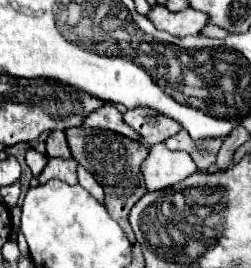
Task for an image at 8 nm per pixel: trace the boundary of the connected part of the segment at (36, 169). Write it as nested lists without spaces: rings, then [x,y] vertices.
[[[33,148],[27,152],[27,166],[31,168],[33,176],[39,176],[41,170],[45,168],[45,164],[47,164],[47,156],[45,156],[45,154],[39,154],[39,152],[33,150]]]

